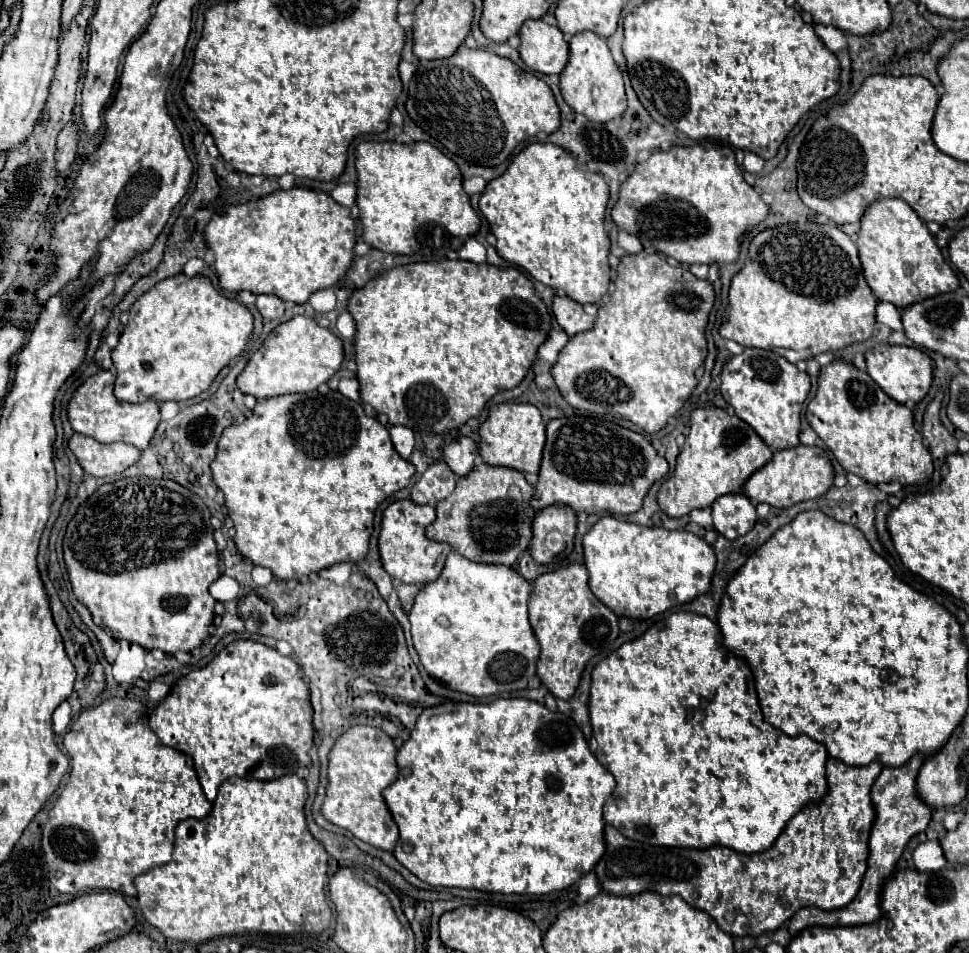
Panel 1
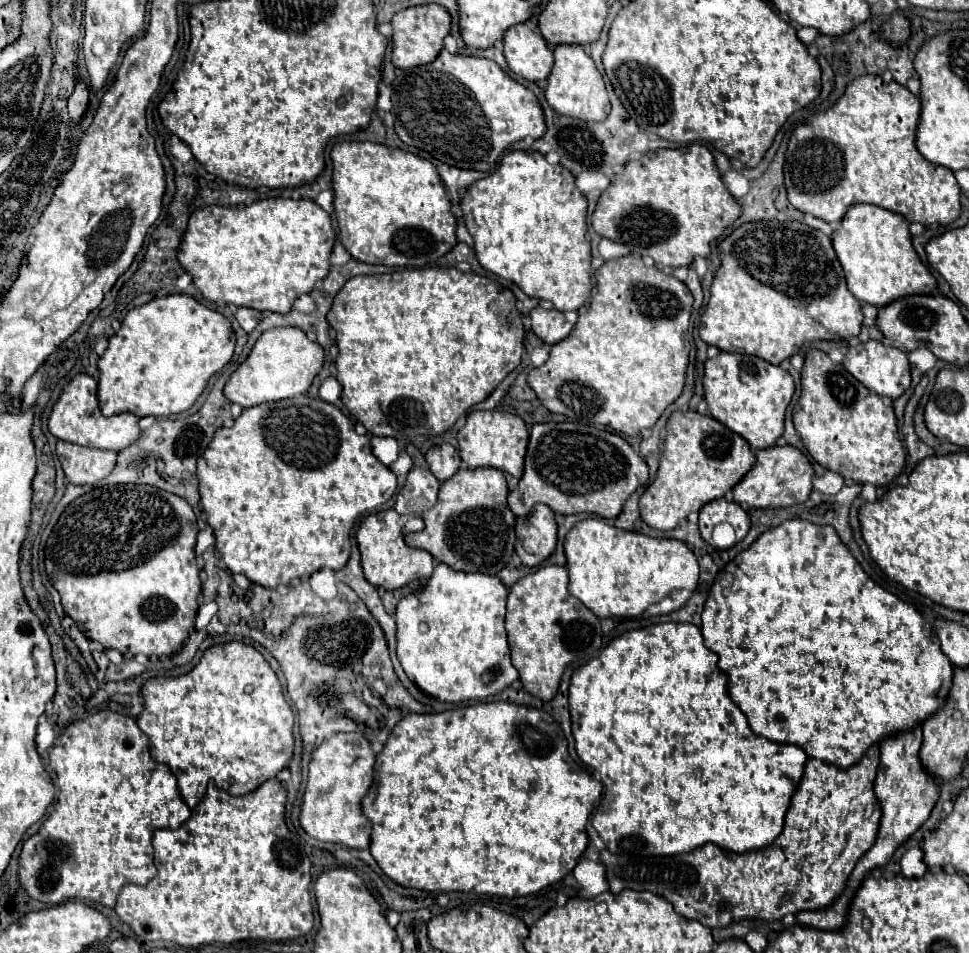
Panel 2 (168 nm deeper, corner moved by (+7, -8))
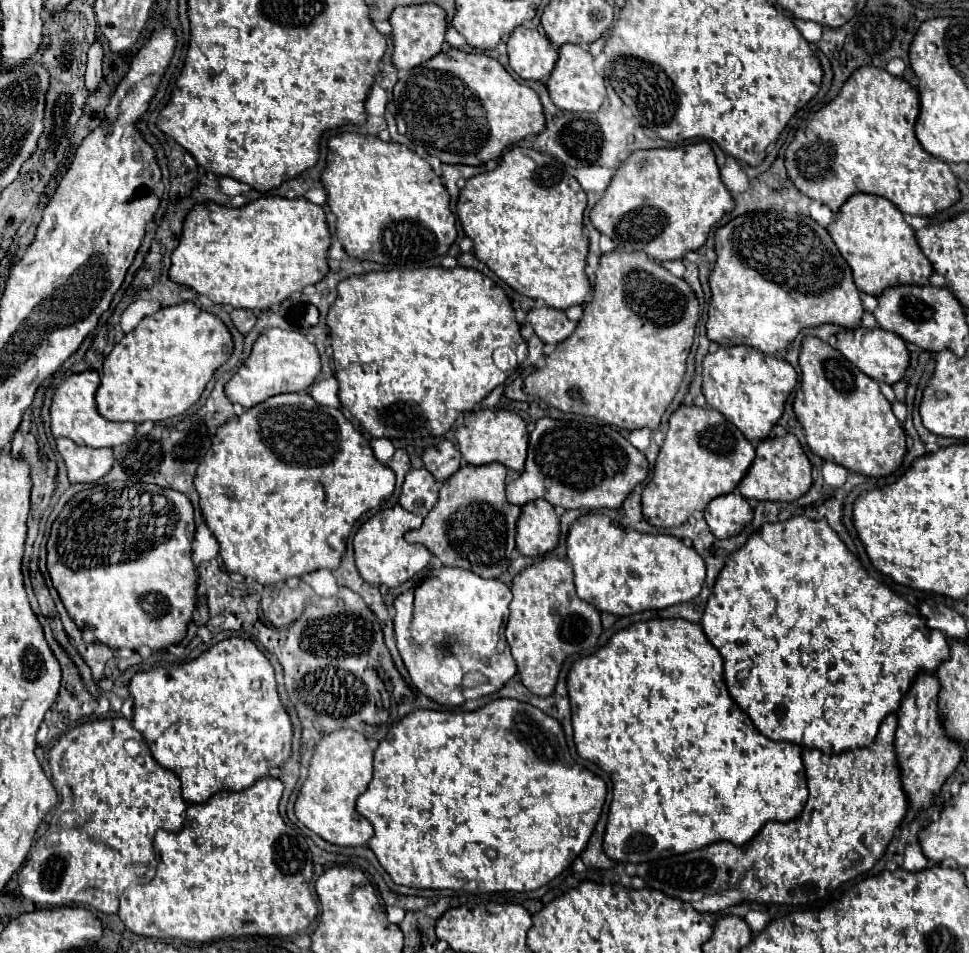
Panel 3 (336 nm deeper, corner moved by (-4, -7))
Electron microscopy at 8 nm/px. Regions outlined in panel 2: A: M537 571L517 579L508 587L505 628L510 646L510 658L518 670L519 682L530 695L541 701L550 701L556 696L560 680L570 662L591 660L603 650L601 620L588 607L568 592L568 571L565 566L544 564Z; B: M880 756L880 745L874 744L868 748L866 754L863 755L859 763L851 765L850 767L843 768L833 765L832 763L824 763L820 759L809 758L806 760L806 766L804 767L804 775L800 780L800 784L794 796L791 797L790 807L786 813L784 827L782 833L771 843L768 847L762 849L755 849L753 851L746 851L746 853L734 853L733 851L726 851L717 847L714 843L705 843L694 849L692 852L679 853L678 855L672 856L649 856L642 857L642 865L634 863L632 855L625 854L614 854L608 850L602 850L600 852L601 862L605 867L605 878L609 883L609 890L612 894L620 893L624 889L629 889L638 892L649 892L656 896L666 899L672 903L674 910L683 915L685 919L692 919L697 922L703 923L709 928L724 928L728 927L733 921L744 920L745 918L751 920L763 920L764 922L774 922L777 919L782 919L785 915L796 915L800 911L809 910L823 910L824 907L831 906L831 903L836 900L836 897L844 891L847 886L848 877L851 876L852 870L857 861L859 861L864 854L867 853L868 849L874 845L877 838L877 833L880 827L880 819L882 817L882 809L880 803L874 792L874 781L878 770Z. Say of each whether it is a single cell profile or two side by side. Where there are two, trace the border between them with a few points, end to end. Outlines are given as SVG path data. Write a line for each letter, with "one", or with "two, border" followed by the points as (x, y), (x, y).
A: one
B: one

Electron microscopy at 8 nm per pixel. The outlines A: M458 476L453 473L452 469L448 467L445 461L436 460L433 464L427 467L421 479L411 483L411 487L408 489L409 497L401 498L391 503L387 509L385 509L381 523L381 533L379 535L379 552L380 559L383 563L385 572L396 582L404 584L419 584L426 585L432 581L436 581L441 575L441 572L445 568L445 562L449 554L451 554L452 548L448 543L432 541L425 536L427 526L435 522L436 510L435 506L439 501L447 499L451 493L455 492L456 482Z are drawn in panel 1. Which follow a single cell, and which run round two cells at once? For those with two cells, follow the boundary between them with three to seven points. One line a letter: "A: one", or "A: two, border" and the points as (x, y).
A: two, border (408, 497), (419, 504), (429, 504), (434, 508)

